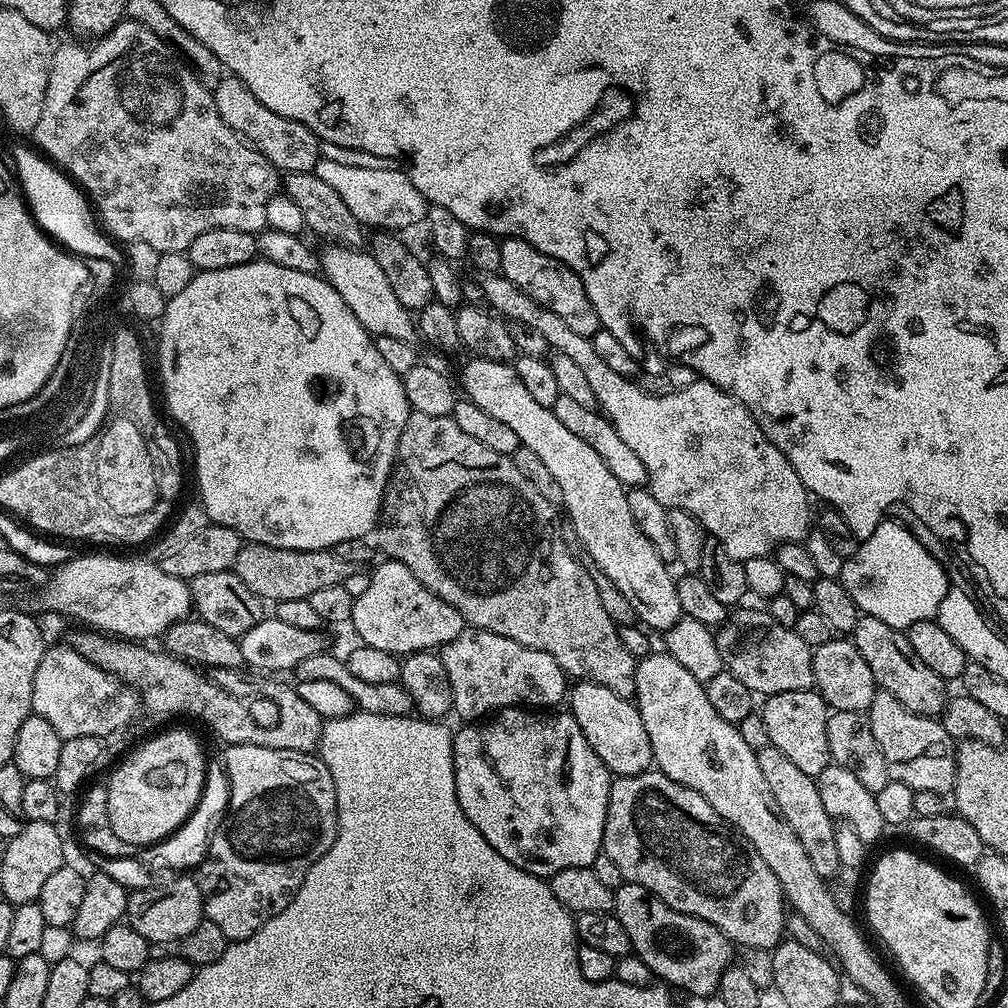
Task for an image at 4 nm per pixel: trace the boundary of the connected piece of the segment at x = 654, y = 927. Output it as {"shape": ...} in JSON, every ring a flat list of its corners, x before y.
{"shape":[[627,882,615,889,614,914,618,918,618,922,622,922,623,928,626,929,626,938,630,938,632,952,638,958,642,958,642,962,646,962,646,966,650,966,652,975,657,981,665,980,665,982,660,982,681,988,682,991,688,992,684,994,689,997,712,998,719,993,722,974,734,964,734,960,732,960,734,945,730,938,726,938,726,934,722,934,722,930,718,930,718,926,710,926,710,922,706,922,702,918,682,914,678,910,666,906,666,902,662,902,657,896,650,894,650,890]]}

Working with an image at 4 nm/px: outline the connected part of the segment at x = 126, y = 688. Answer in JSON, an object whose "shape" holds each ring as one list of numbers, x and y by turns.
{"shape":[[67,646,45,647,42,662,38,662,38,674,34,674,32,711,46,718,64,740,99,736,107,738,111,732,124,728,138,709,136,691,129,684,123,684,116,676,94,666,78,650]]}

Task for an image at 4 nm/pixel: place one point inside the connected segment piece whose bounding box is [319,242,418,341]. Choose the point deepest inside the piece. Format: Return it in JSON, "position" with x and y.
{"position":[356,275]}

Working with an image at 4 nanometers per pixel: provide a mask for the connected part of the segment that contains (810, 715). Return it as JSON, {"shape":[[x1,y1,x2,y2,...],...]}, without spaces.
{"shape":[[815,690,779,692,767,697,763,702,765,704,762,715,766,722,769,745,782,750,782,754,786,754,786,758,790,758,790,762,794,762,794,766,802,770,802,774,810,774,812,777,822,774,832,755,830,742,826,742,826,722,830,709,820,693]]}

